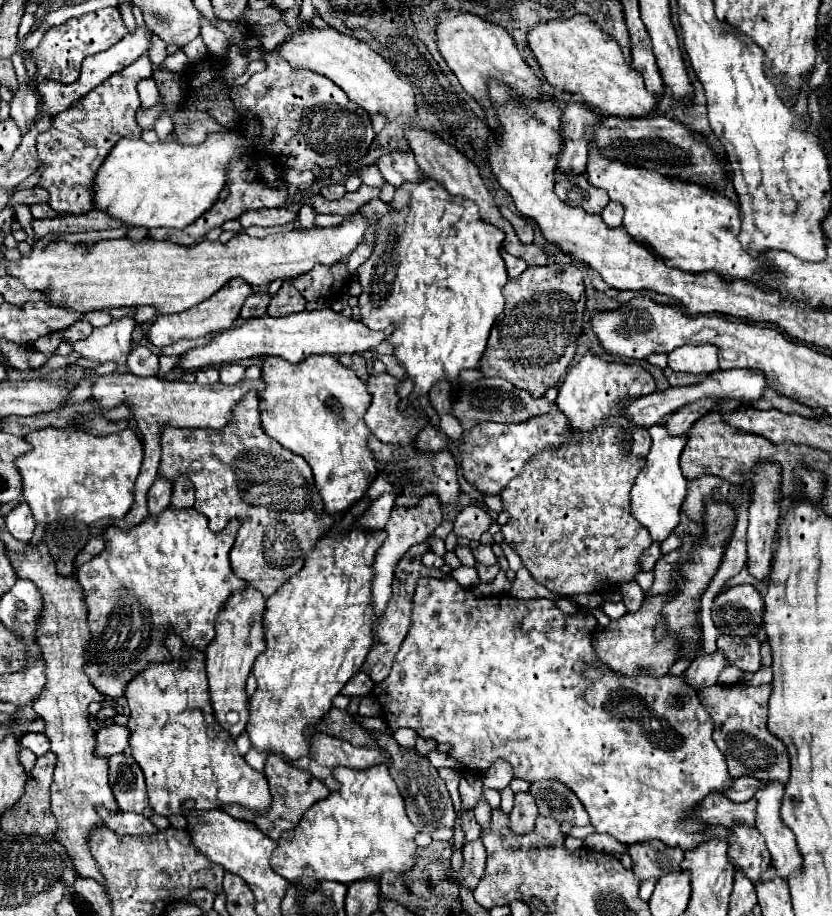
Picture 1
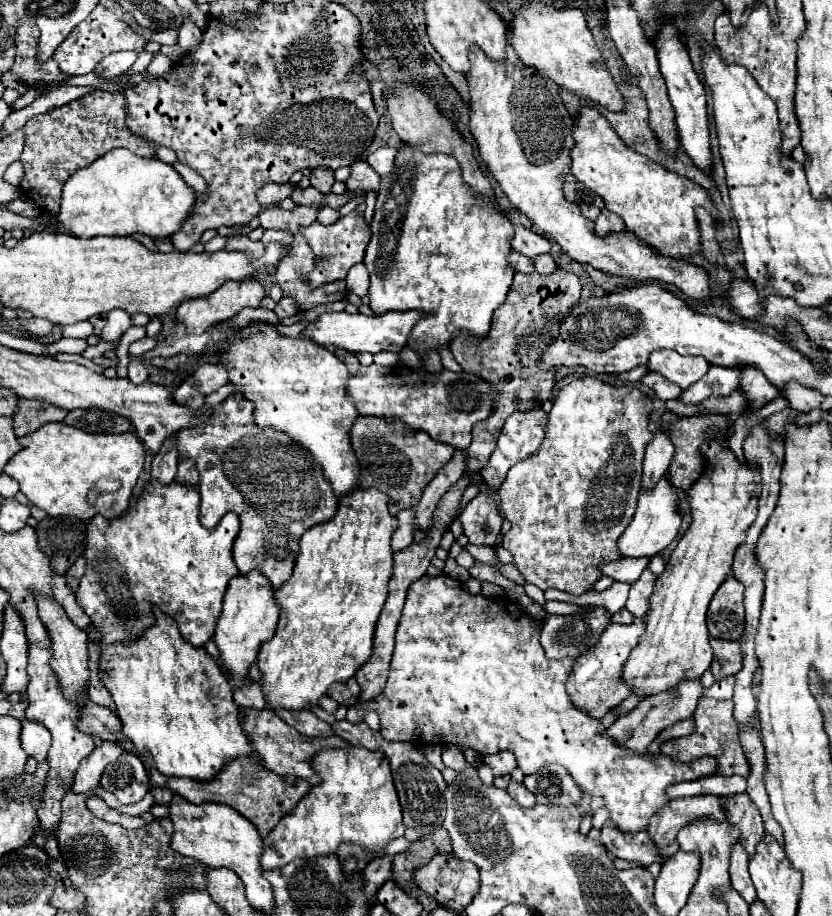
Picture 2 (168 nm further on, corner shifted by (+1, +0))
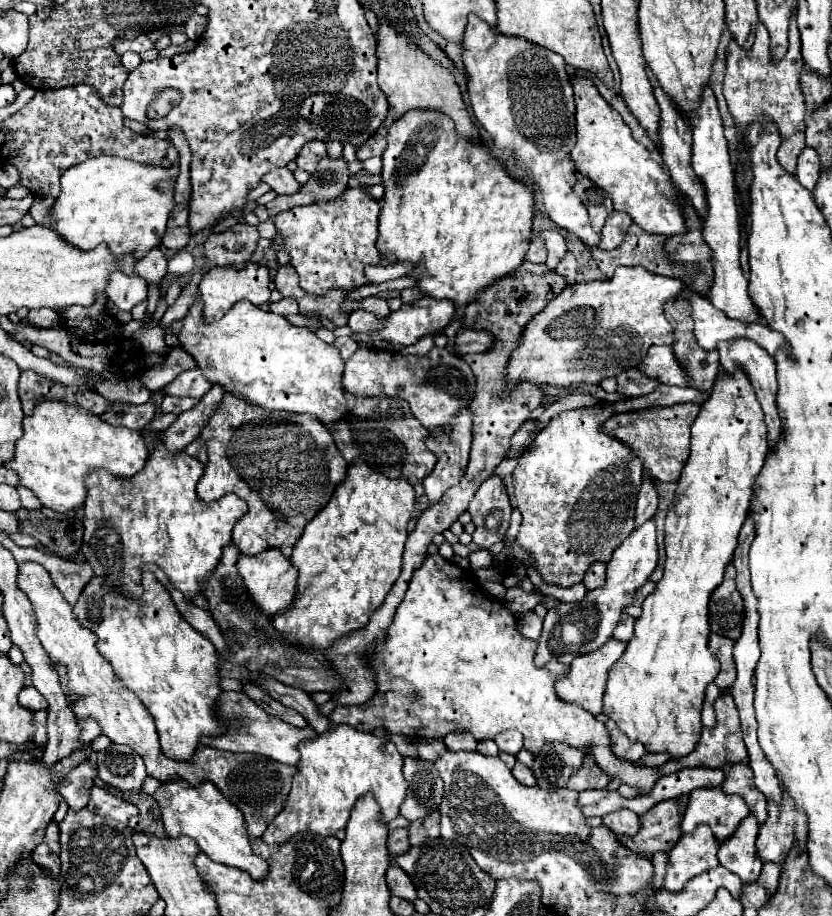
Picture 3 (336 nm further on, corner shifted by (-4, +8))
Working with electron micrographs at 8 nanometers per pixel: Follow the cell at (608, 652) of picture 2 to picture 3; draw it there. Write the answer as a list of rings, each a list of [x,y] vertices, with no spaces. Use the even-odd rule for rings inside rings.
[[[609,639],[601,649],[575,657],[573,663],[569,665],[569,671],[565,675],[561,675],[555,683],[555,691],[559,693],[559,699],[581,705],[591,715],[599,715],[601,699],[603,699],[603,683],[607,681],[607,671],[617,663],[617,659],[623,655],[623,651],[625,651],[625,643]]]

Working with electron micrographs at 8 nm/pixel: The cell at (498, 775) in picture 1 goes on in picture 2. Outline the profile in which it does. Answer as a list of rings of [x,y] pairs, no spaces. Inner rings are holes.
[[[500,751],[500,753],[488,755],[484,759],[484,765],[490,765],[494,775],[506,775],[506,773],[512,773],[516,769],[516,759],[510,751]]]

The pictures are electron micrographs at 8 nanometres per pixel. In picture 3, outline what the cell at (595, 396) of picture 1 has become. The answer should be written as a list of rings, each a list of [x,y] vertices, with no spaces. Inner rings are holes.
[[[595,407],[575,409],[559,415],[535,437],[533,445],[519,457],[519,465],[513,471],[515,503],[523,515],[517,541],[533,553],[537,571],[545,583],[559,587],[581,583],[587,567],[591,567],[595,561],[607,563],[615,547],[619,547],[619,543],[633,531],[635,499],[641,487],[643,465],[627,445],[601,431],[601,425],[607,417],[611,417],[609,409],[605,411]]]

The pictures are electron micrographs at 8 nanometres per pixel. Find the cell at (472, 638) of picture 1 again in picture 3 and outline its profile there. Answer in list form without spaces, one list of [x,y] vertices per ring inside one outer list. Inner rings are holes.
[[[439,553],[427,555],[423,565],[409,581],[405,599],[397,607],[395,619],[387,629],[385,643],[375,647],[373,655],[367,657],[367,663],[375,673],[375,695],[369,699],[369,705],[363,703],[355,707],[335,707],[329,715],[329,721],[347,723],[367,733],[377,727],[385,727],[391,733],[411,739],[443,739],[447,733],[463,729],[473,733],[473,737],[481,741],[493,739],[505,729],[517,729],[523,733],[525,747],[531,753],[537,753],[545,741],[563,741],[579,747],[583,753],[587,751],[587,745],[593,743],[595,747],[591,747],[591,755],[607,775],[619,777],[623,783],[637,787],[641,793],[651,791],[661,775],[655,769],[635,767],[633,763],[617,759],[611,753],[605,725],[583,707],[565,703],[555,695],[555,681],[559,675],[563,675],[563,671],[567,673],[569,665],[555,661],[547,663],[541,669],[535,667],[533,657],[537,643],[519,635],[517,619],[503,601],[489,599],[489,595],[479,585],[469,581],[473,581],[469,573],[461,571],[455,563],[443,559]]]

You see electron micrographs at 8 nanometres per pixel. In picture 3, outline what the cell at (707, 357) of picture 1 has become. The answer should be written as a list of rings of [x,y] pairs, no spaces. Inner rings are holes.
[[[667,345],[651,347],[637,369],[649,379],[655,379],[665,385],[679,385],[679,387],[689,385],[689,377],[685,375],[683,367],[677,363],[673,349]]]

